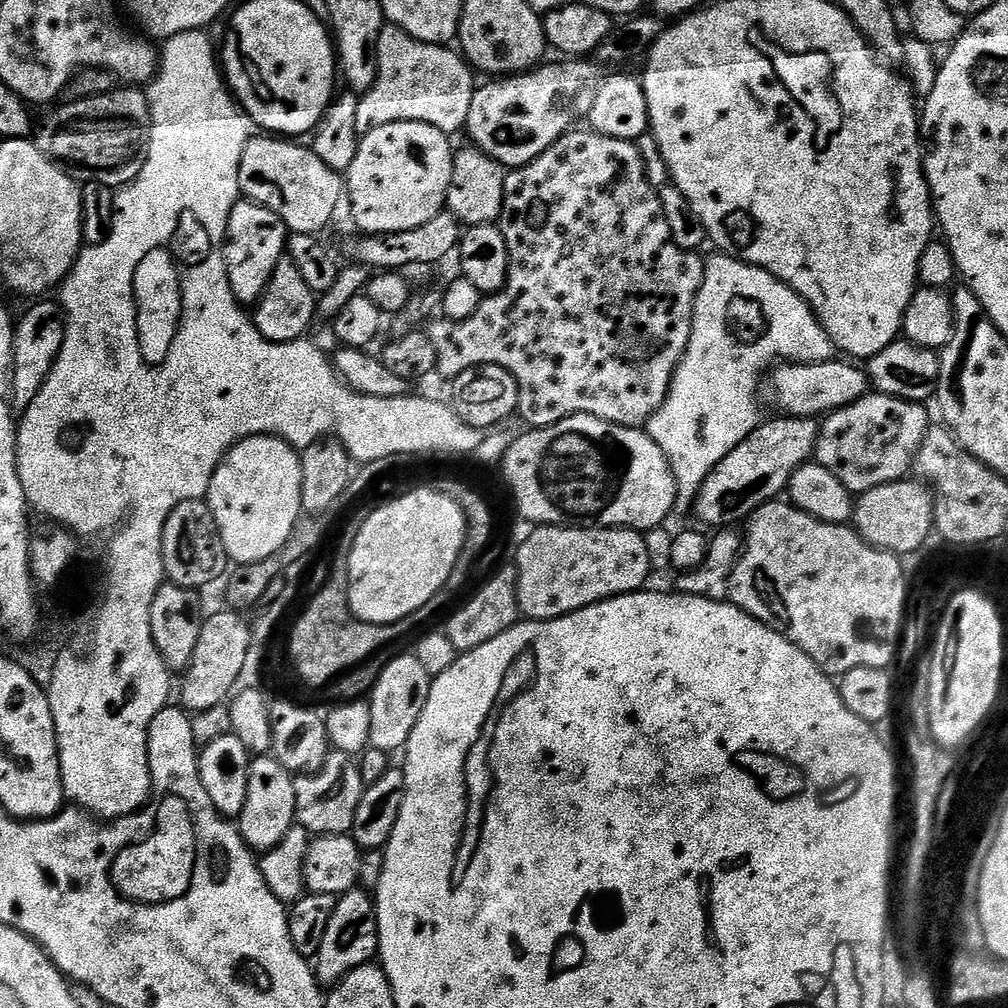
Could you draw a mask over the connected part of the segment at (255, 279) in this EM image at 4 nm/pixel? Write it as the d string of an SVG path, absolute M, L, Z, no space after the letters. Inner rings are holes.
M241 198L230 210L228 229L224 235L224 261L226 274L230 278L232 293L241 306L252 306L268 288L274 274L274 266L286 255L289 238L288 227L274 214L274 210Z

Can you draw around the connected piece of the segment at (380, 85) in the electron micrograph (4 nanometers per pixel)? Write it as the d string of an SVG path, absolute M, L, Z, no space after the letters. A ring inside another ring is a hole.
M386 26L378 34L378 46L376 47L376 65L378 66L378 74L376 75L376 81L374 86L360 96L360 105L358 106L358 126L356 127L357 132L363 134L374 130L378 126L386 126L390 122L422 122L423 124L429 124L434 126L438 130L449 134L455 134L456 131L463 129L468 122L468 115L470 114L470 102L474 102L474 94L478 87L477 77L474 75L473 69L470 67L467 60L464 59L463 55L459 51L453 50L451 47L442 44L427 44L422 42L418 38L414 38L410 34L406 34L401 28L395 26Z

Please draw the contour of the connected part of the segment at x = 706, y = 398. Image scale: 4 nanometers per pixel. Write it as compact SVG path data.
M709 255L704 261L704 277L694 302L694 318L686 354L672 375L666 402L662 402L646 425L648 436L658 442L662 454L666 454L670 462L676 483L677 513L693 511L698 490L714 466L718 466L718 462L722 462L722 458L726 458L734 446L738 446L762 423L756 387L759 384L761 387L762 377L770 366L777 362L810 364L821 359L822 329L811 306L800 295L774 278L774 274L758 266L746 264L735 256L715 255Z

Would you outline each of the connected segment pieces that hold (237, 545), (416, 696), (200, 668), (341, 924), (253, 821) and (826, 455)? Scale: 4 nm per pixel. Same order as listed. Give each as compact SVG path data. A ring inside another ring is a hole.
M251 436L235 444L233 448L224 455L224 461L218 466L218 470L210 482L210 490L208 491L206 502L214 514L214 522L218 522L218 530L222 534L222 542L226 546L226 554L228 555L229 561L235 562L237 565L262 562L266 558L281 553L287 545L288 540L293 536L298 521L302 516L300 496L303 490L303 472L300 458L301 453L297 451L297 449L291 448L287 442L280 440L276 436Z
M415 654L397 655L388 663L386 670L382 670L370 697L371 747L395 754L407 745L410 734L418 722L418 714L422 714L422 706L426 706L426 698L432 682L433 677L426 674L426 670L418 663Z
M223 611L205 619L198 634L198 646L194 646L194 658L190 658L190 666L182 673L184 685L178 688L179 703L192 714L223 704L233 695L238 674L242 674L242 665L250 650L249 621L239 612Z
M361 890L344 893L336 902L336 909L326 926L322 946L314 958L316 979L324 986L335 986L346 974L358 966L375 961L380 946L380 935L376 929L376 906L371 895Z
M260 754L248 765L248 785L246 786L246 806L238 818L240 837L248 843L253 853L263 854L270 851L282 838L286 830L296 823L296 785L293 773L282 767L271 754Z
M869 394L853 404L847 404L836 412L827 413L820 425L820 433L816 439L814 453L815 463L821 464L846 490L859 494L866 490L874 490L874 486L889 484L895 480L905 479L913 471L916 455L926 438L930 421L923 403L914 400L899 400L893 396Z

